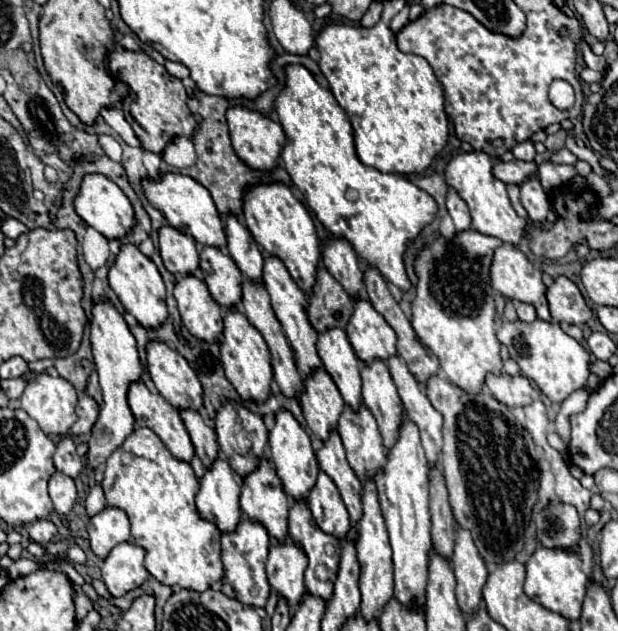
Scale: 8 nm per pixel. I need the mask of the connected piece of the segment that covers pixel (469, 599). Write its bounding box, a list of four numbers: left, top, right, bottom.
[451,526,487,614]

